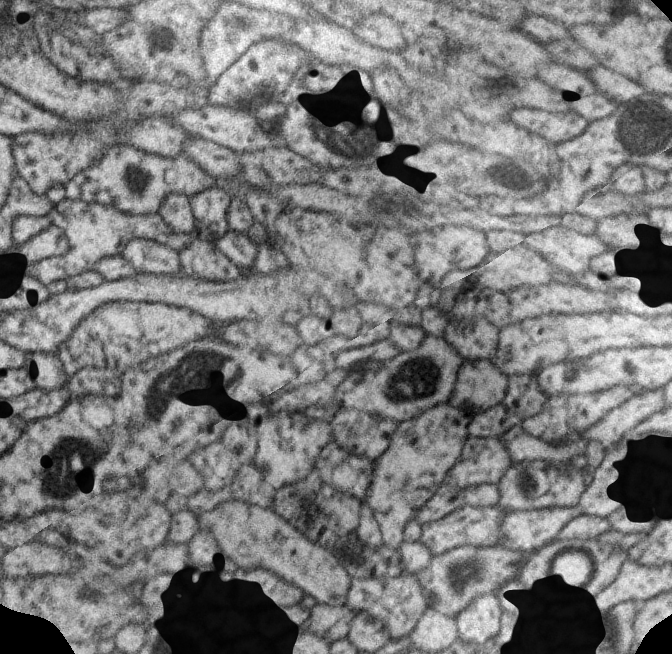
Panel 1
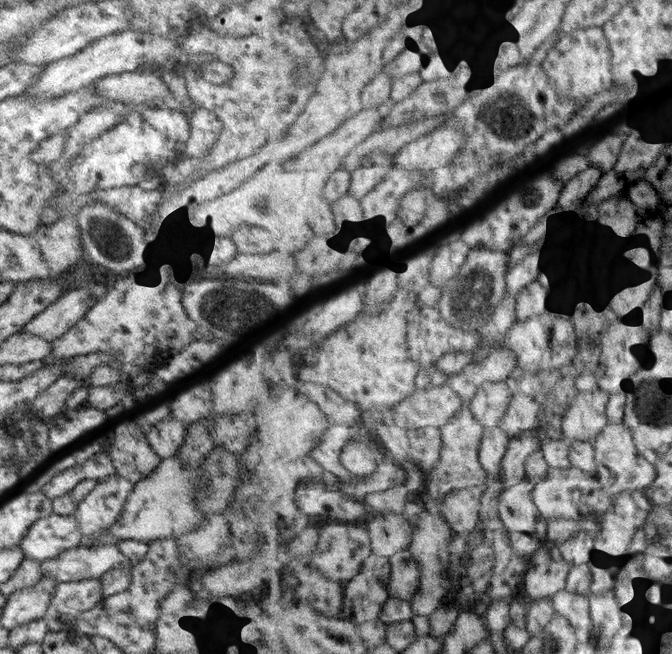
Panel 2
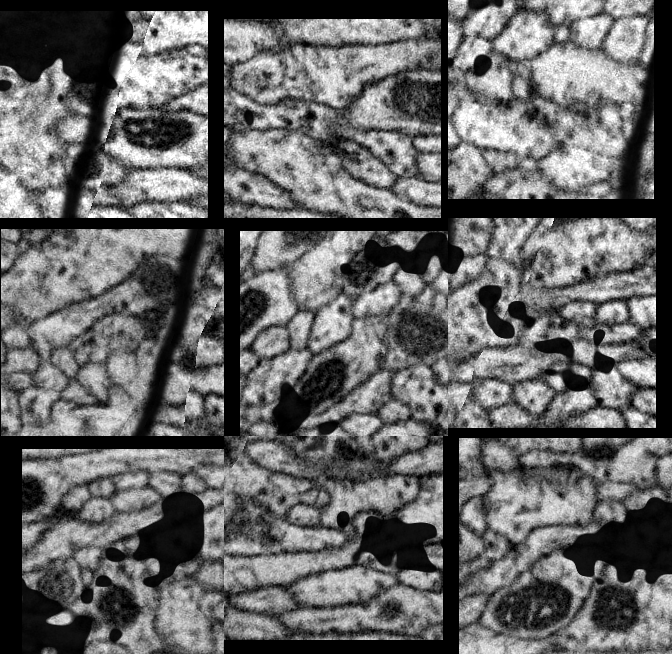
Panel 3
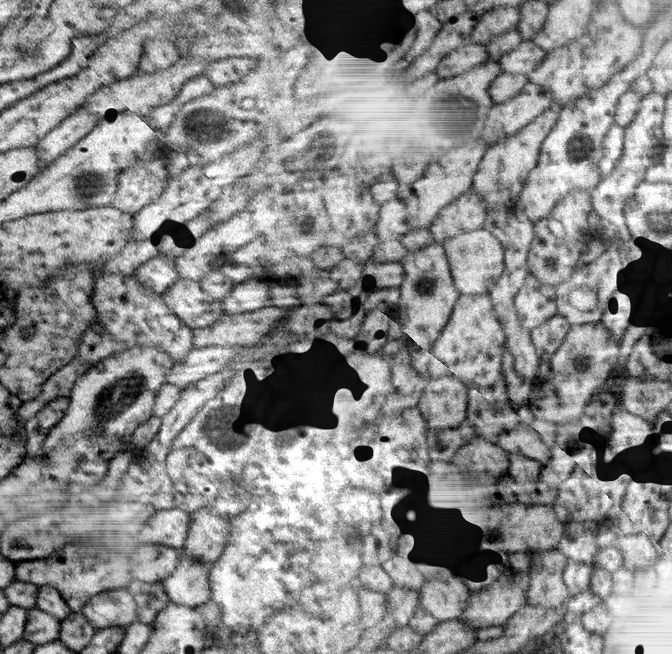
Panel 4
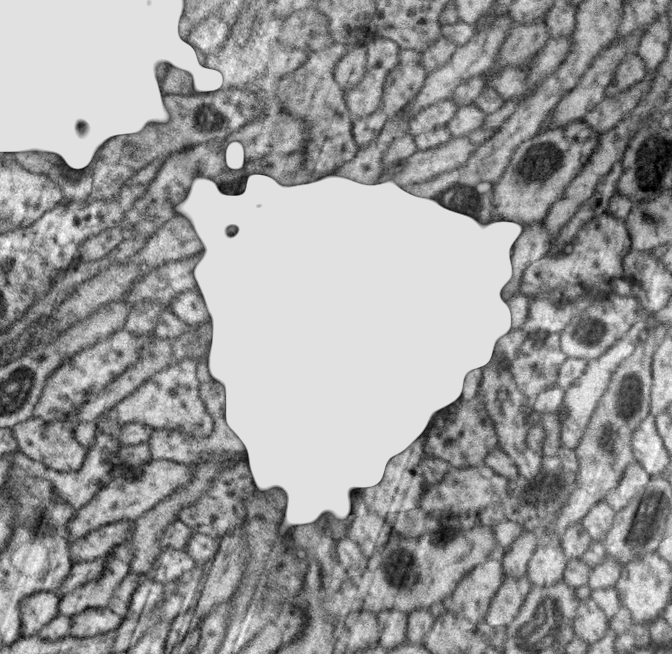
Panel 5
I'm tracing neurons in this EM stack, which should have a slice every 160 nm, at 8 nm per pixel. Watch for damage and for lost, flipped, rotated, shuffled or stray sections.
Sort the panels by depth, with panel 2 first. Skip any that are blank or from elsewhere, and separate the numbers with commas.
2, 3, 5, 1, 4

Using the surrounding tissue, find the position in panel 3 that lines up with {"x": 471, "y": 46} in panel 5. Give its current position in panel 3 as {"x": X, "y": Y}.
{"x": 78, "y": 538}

